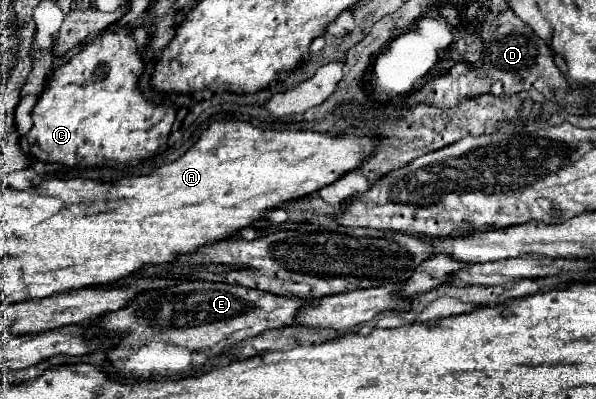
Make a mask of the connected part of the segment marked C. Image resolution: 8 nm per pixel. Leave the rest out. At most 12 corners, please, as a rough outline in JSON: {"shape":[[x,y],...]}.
{"shape":[[131,30],[101,32],[39,96],[25,140],[61,166],[143,160],[175,108],[137,90]]}

